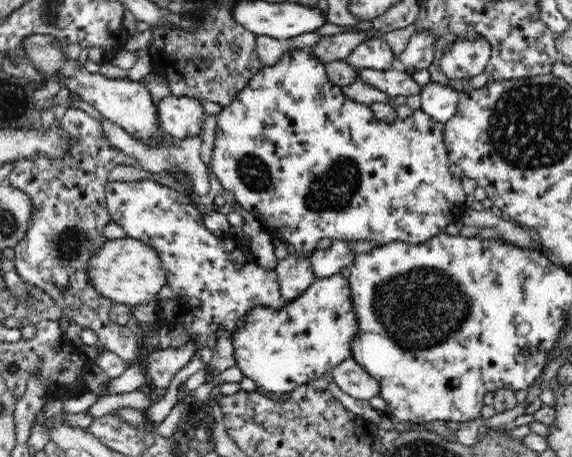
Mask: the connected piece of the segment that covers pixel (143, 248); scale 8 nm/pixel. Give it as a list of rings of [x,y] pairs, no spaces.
[[[126,236],[122,239],[108,240],[88,261],[88,278],[98,294],[116,303],[146,305],[156,299],[160,289],[166,285],[166,270],[154,247],[138,239]]]

